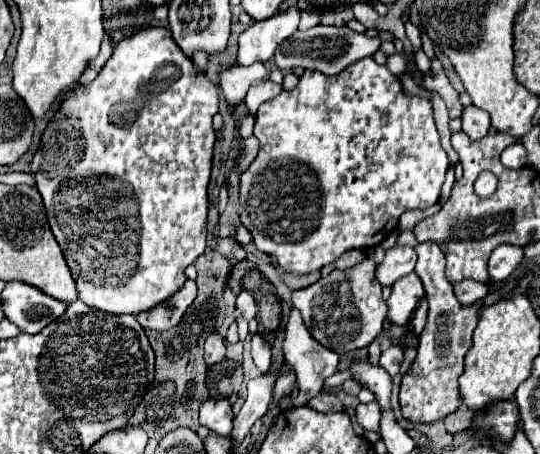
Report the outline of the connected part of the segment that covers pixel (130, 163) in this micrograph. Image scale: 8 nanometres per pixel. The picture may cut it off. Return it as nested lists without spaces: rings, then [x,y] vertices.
[[[163,27],[143,29],[127,39],[121,39],[115,45],[111,59],[105,63],[101,73],[89,85],[77,85],[71,97],[67,97],[61,109],[53,115],[49,127],[41,137],[41,145],[31,161],[31,171],[37,181],[37,189],[43,197],[49,227],[65,255],[65,261],[71,269],[71,275],[77,283],[79,299],[99,311],[115,313],[115,315],[139,315],[157,307],[159,303],[167,301],[179,287],[185,283],[185,267],[191,265],[203,251],[207,239],[207,185],[211,175],[211,157],[213,157],[213,143],[215,143],[215,129],[211,125],[213,115],[219,109],[219,97],[215,85],[201,73],[195,71],[195,65],[171,39],[171,33]]]

